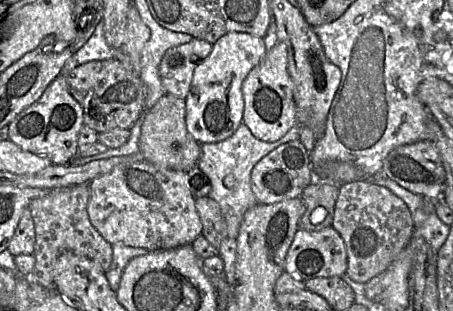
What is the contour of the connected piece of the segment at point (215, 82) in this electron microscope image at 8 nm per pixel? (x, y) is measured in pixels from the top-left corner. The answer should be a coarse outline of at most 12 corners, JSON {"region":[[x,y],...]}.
{"region":[[244,32],[219,38],[194,70],[188,132],[200,144],[243,122],[242,84],[267,52]]}

